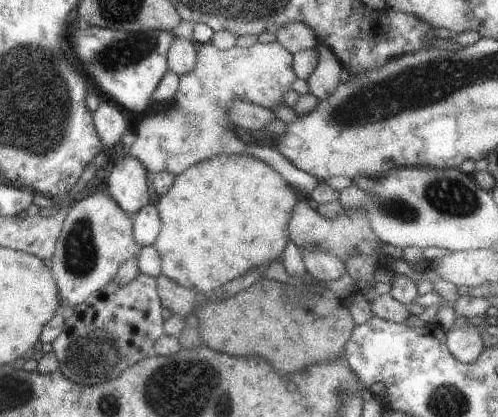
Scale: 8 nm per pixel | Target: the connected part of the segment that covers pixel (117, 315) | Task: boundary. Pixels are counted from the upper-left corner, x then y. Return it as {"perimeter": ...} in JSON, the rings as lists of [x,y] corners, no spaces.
{"perimeter":[[[138,273],[128,284],[122,286],[112,281],[107,282],[73,307],[73,314],[63,322],[61,333],[50,343],[51,352],[57,358],[54,373],[61,374],[77,386],[93,386],[97,382],[116,378],[135,362],[150,356],[153,342],[163,335],[161,310],[155,278]]]}

